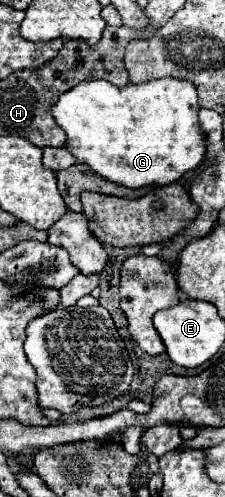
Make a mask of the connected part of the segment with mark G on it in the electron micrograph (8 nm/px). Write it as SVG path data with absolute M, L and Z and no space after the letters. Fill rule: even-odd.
M160 78L144 84L126 84L116 88L108 80L86 80L76 84L72 90L64 92L58 102L50 108L56 124L66 134L66 148L76 158L76 162L88 164L92 172L104 176L106 180L128 186L166 186L186 172L196 170L206 158L206 142L198 126L198 98L196 88L188 80Z

